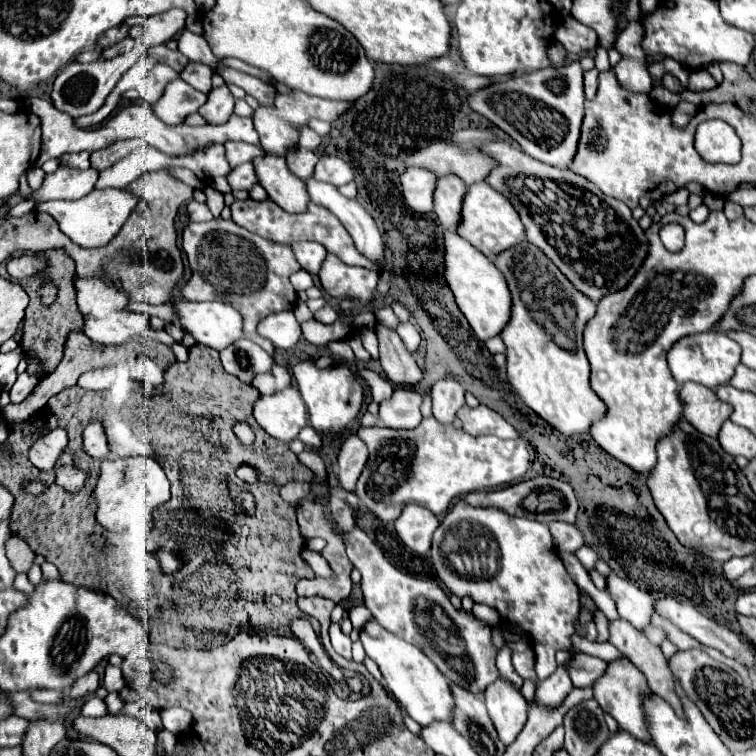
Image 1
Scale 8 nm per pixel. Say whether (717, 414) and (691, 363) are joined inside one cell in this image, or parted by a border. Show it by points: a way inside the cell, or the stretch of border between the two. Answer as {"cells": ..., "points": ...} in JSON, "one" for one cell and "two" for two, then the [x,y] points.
{"cells":"two","points":[[680,385],[687,382],[694,382],[703,385],[704,387],[708,387],[708,389],[711,389],[712,391],[715,391]]}

